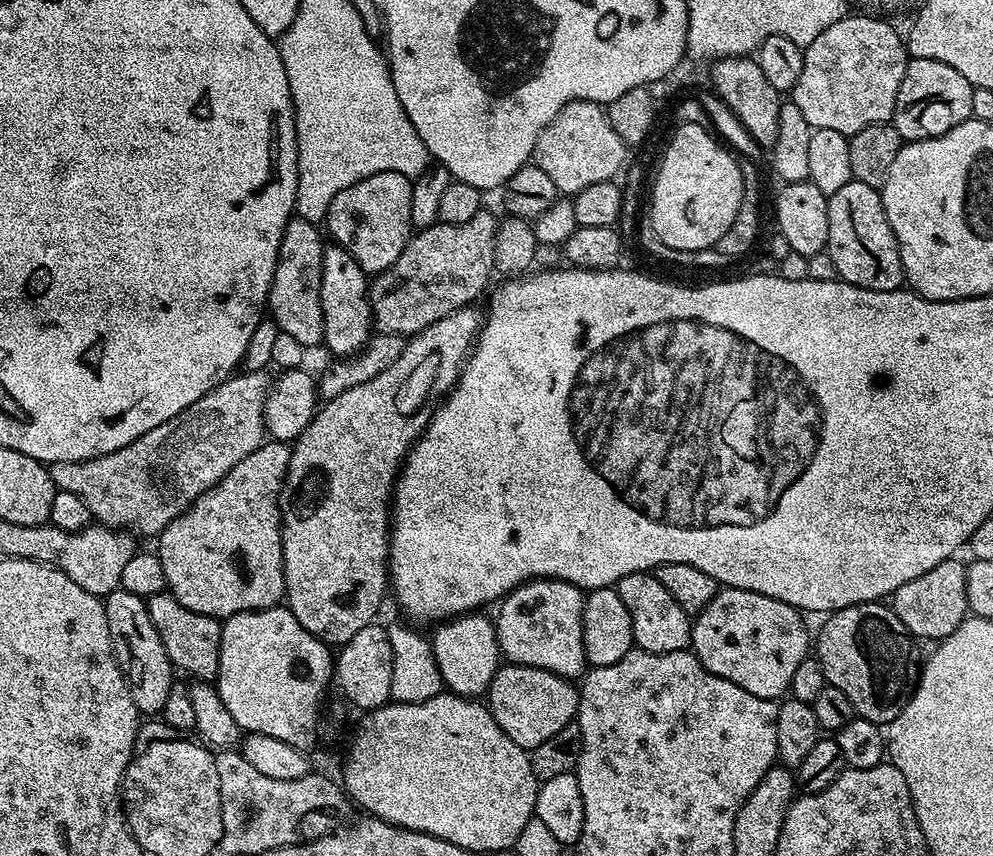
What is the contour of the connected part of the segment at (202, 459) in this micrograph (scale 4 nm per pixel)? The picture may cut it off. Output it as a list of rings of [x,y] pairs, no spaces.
[[[264,370],[233,374],[202,398],[198,398],[198,402],[174,418],[162,422],[162,426],[154,426],[154,430],[122,446],[122,450],[114,450],[89,460],[47,465],[50,478],[59,491],[78,494],[78,498],[86,502],[99,523],[117,530],[131,530],[152,538],[159,537],[161,530],[183,514],[189,504],[193,504],[202,493],[213,488],[223,476],[234,470],[234,466],[238,466],[246,454],[265,443],[264,403],[270,387],[268,374]]]

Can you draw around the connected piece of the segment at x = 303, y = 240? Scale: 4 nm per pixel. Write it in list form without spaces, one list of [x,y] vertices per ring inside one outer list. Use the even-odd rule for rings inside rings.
[[[293,218],[284,227],[278,246],[278,256],[272,289],[268,295],[267,311],[281,332],[290,334],[305,350],[324,343],[324,315],[322,314],[322,254],[325,243],[320,238],[321,229],[308,220]]]

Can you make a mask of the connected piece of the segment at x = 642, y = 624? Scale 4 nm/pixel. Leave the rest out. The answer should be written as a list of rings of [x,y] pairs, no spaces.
[[[651,571],[626,574],[619,584],[615,585],[615,590],[622,598],[622,602],[626,602],[626,610],[630,610],[632,638],[635,647],[639,651],[683,652],[691,645],[692,620],[689,613],[684,612],[682,606],[678,606],[678,602],[674,602],[674,598],[670,598],[670,593],[666,590],[666,586],[662,586],[662,582],[658,582],[658,578]]]

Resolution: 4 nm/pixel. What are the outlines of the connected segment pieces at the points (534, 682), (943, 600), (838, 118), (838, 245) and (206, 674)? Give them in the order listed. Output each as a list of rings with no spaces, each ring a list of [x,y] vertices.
[[[504,662],[496,669],[490,682],[486,693],[486,707],[506,738],[510,738],[519,748],[531,750],[542,746],[546,738],[558,734],[562,726],[577,719],[580,693],[571,679],[541,668]]]
[[[953,558],[938,562],[938,566],[934,566],[934,570],[926,570],[926,574],[918,574],[918,578],[910,578],[910,582],[898,586],[892,593],[890,597],[892,613],[900,619],[902,626],[906,626],[906,630],[913,637],[921,636],[924,640],[932,640],[931,642],[942,641],[950,634],[954,634],[954,630],[958,630],[958,626],[963,624],[969,615],[968,599],[964,589],[966,568],[963,563],[960,565],[958,561],[959,559]]]
[[[849,14],[834,22],[814,42],[804,48],[804,61],[802,62],[802,75],[792,87],[790,93],[791,103],[802,110],[802,118],[811,128],[825,128],[838,130],[843,136],[850,137],[858,130],[871,124],[886,124],[892,119],[894,102],[898,98],[898,86],[902,86],[902,78],[906,74],[909,62],[906,40],[900,36],[884,20],[875,20],[875,15]]]
[[[852,179],[838,194],[828,197],[828,246],[826,251],[834,258],[836,275],[846,284],[853,284],[875,292],[894,292],[905,283],[904,267],[900,261],[900,247],[894,238],[894,230],[886,218],[880,192]]]
[[[167,591],[147,597],[146,601],[150,621],[154,624],[173,665],[179,671],[181,668],[184,672],[190,672],[194,678],[211,681],[220,670],[221,621],[214,616],[186,610],[186,606],[182,606],[182,602],[175,600]]]

